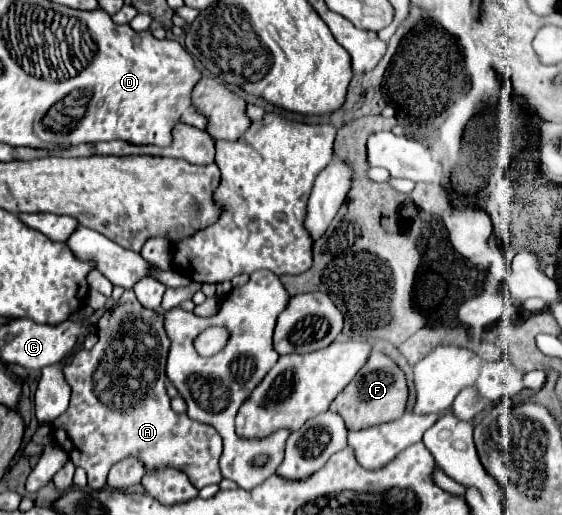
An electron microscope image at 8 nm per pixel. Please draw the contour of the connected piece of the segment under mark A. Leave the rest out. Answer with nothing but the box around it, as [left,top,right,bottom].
[49,290,219,490]

